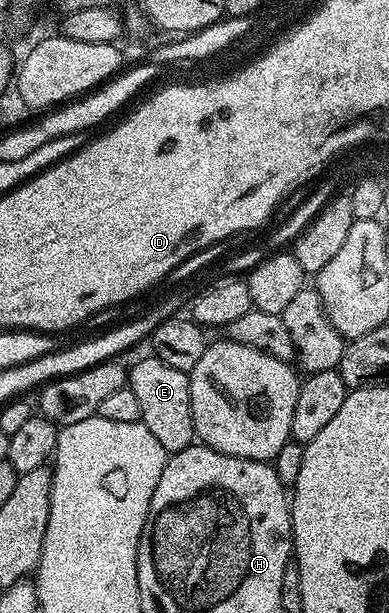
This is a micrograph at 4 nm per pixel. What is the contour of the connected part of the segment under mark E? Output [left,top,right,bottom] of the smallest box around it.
[128,353,196,452]

